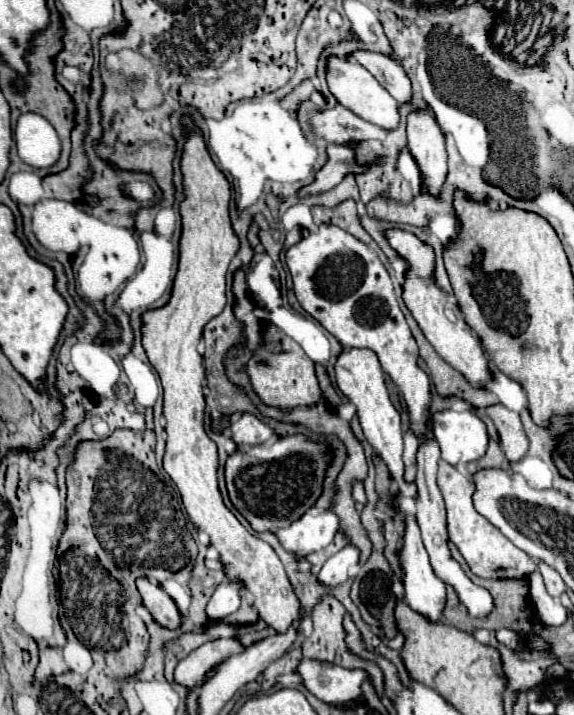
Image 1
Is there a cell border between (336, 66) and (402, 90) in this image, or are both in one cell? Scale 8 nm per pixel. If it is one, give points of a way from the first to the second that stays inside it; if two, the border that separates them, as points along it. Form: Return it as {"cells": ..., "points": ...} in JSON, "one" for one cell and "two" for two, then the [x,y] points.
{"cells":"two","points":[[350,56],[359,65],[365,67],[391,94],[391,97],[394,97],[401,104]]}

